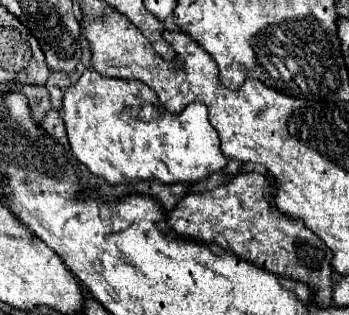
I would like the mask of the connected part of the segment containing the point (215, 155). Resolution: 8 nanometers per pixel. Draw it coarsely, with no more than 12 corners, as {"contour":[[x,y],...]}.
{"contour":[[138,80],[66,90],[72,156],[110,184],[198,182],[228,164],[204,104]]}

